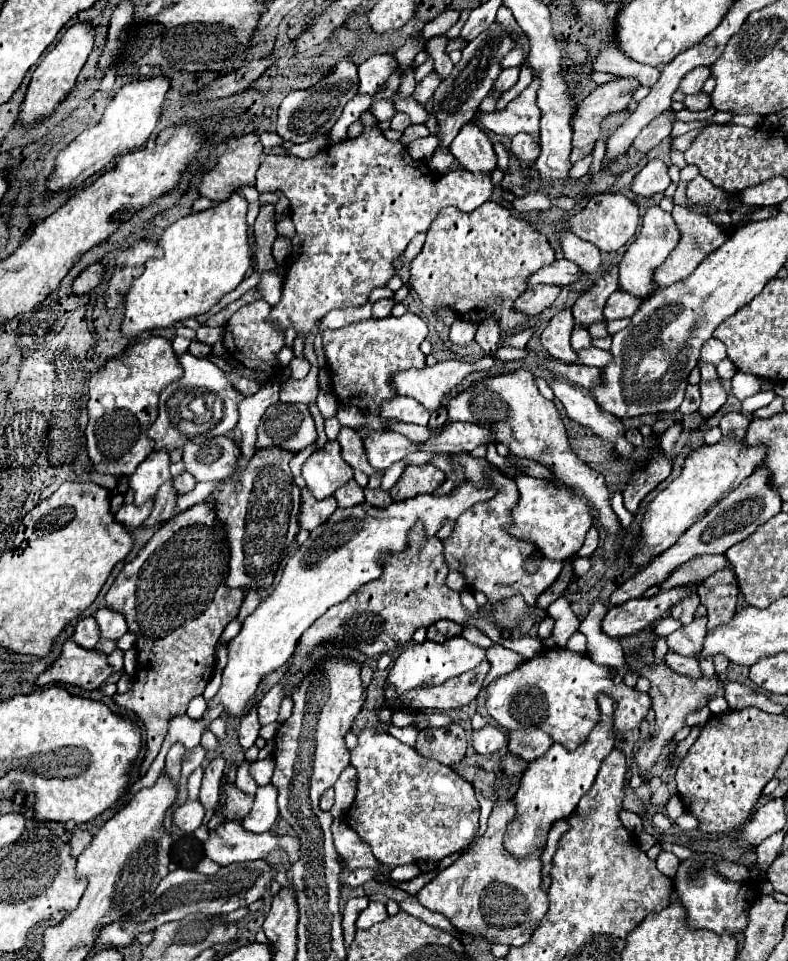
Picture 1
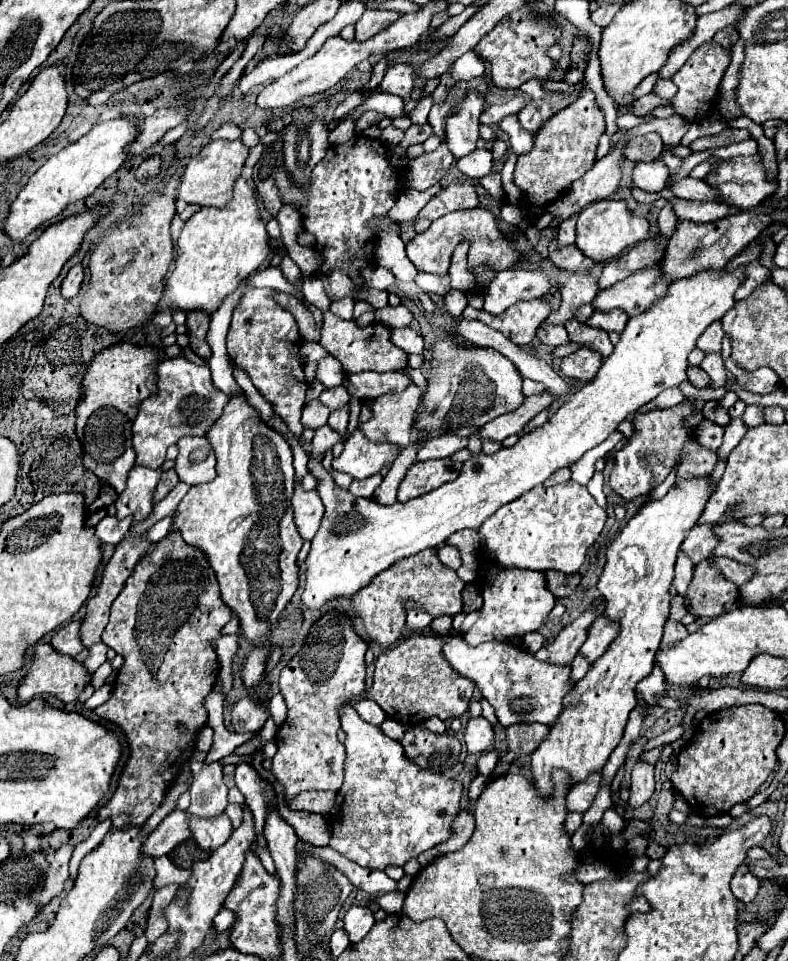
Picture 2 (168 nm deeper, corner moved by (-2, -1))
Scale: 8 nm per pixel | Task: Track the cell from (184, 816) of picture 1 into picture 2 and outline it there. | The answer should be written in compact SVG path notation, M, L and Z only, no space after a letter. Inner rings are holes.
M173 810L157 828L149 834L149 838L141 846L143 856L163 856L169 854L177 844L191 838L191 830L187 826L187 812Z

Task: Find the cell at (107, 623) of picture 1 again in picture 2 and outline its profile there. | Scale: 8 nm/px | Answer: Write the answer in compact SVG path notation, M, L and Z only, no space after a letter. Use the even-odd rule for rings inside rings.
M99 642L95 648L89 650L89 656L83 660L83 666L87 670L87 674L93 674L105 660L107 660L107 646L103 642Z

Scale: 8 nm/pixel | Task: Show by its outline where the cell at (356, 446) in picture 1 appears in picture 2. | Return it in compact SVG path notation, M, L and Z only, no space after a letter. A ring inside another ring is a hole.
M345 404L345 406L339 408L339 410L333 410L333 412L329 414L329 420L327 420L327 424L329 424L335 432L339 432L339 434L345 434L345 432L347 432L347 422L349 422L349 404Z

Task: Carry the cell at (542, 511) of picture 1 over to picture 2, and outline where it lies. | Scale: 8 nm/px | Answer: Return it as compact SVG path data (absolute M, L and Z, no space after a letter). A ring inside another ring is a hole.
M569 480L551 488L535 486L531 492L523 494L523 498L517 498L509 502L507 506L501 506L483 526L479 528L481 538L481 554L485 550L485 556L489 562L493 562L499 570L501 568L521 568L521 570L557 570L563 574L577 574L579 568L585 562L587 550L595 544L599 538L603 524L607 520L605 510L595 502L595 498L587 492L585 486Z

